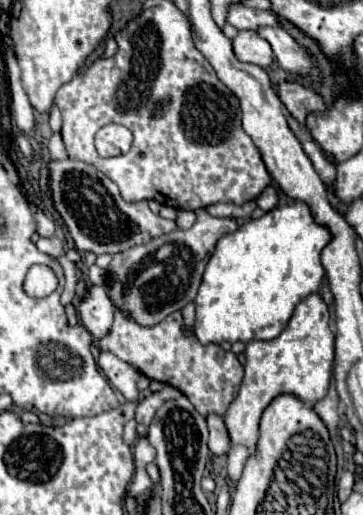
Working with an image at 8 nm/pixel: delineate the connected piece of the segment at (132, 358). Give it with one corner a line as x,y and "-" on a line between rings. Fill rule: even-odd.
115,310
113,328
105,338
99,340
99,348
109,350
121,360
133,364
147,378
159,380
183,392
201,416
225,416
229,404
237,396
243,378
243,366
233,352
225,352
217,344
203,346
195,336
185,336
181,312
171,314
153,328
143,328
123,312

